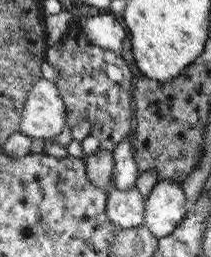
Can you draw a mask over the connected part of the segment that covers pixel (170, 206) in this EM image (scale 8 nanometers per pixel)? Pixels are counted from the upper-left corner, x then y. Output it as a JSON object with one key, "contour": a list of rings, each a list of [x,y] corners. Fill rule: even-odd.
{"contour":[[[158,180],[146,197],[143,225],[158,238],[171,235],[189,212],[189,201],[181,183]]]}

